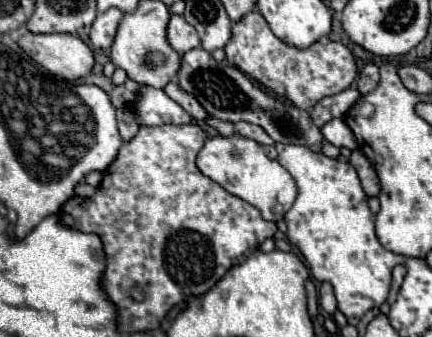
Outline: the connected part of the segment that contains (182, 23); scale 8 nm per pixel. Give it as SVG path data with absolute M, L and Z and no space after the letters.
M172 16L170 18L168 40L170 40L170 46L180 54L184 54L188 50L194 50L194 48L200 48L198 32L194 32L194 26L186 24L186 20L182 20L182 16Z

